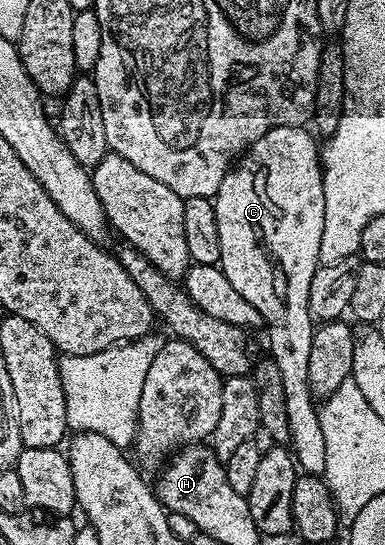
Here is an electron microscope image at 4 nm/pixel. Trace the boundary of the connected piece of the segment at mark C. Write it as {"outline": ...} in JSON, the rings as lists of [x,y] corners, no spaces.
{"outline":[[[292,124],[267,130],[230,168],[219,182],[219,190],[213,200],[215,218],[219,222],[220,270],[259,310],[264,331],[269,331],[268,355],[279,366],[283,378],[283,395],[287,402],[288,447],[300,471],[307,476],[321,476],[327,466],[327,442],[323,438],[323,426],[315,397],[307,382],[307,365],[311,362],[311,338],[315,321],[309,313],[311,278],[315,278],[319,258],[319,242],[323,239],[323,178],[321,154],[314,133],[308,127]]]}

